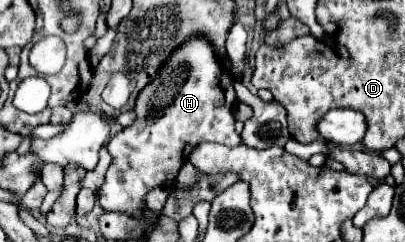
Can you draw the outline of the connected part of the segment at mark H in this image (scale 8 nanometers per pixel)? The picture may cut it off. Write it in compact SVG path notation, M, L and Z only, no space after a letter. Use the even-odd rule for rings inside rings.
M194 35L168 57L158 75L136 97L136 119L108 143L112 163L104 185L98 189L98 203L104 211L140 217L146 209L146 195L160 185L172 185L190 153L200 143L240 145L234 129L234 77L218 61L212 41ZM176 77L176 79L172 79Z

